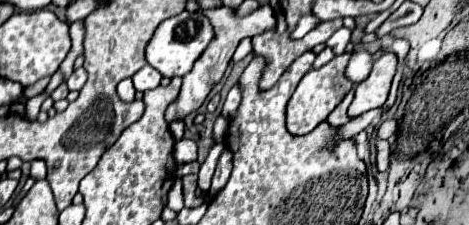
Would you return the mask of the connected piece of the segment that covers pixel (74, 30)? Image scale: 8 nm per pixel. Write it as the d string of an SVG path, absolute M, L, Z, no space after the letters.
M84 20L75 21L70 25L70 37L72 40L72 46L69 54L64 63L60 65L60 71L64 73L64 77L68 77L72 73L72 65L74 65L75 59L84 51L83 41L85 36Z

